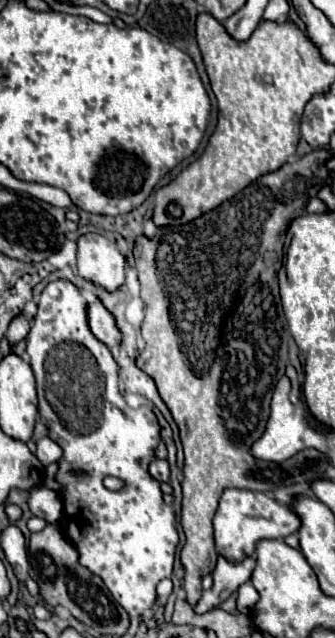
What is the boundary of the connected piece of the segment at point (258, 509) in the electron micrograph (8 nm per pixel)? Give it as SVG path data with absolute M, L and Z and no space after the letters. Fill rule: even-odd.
M225 489L213 519L217 551L227 559L237 559L237 561L247 555L253 555L257 541L283 539L291 533L297 533L299 527L301 527L299 515L291 507L281 505L267 493L245 491L245 489Z

